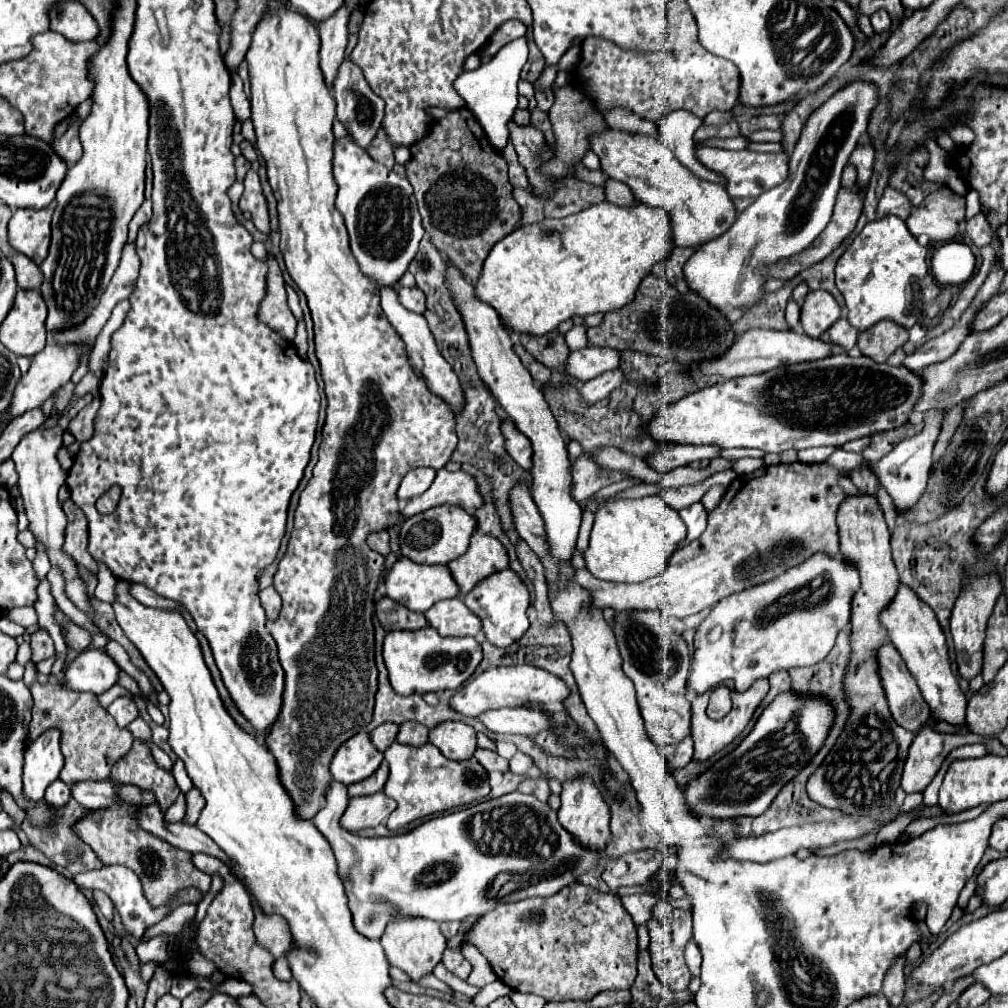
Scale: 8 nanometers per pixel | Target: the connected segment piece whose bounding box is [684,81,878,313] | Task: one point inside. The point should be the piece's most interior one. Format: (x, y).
(784, 221)

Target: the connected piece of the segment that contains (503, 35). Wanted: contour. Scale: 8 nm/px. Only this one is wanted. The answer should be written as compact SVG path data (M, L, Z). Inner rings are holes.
M510 19L510 21L506 21L504 25L498 27L498 31L490 37L488 45L480 51L480 55L482 55L482 57L494 57L504 45L508 45L510 41L514 41L514 39L518 39L518 37L524 37L524 35L526 35L526 25L522 25L522 23L516 21L516 19Z

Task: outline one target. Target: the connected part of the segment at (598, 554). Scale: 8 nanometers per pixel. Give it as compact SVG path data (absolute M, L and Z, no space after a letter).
M652 495L642 499L608 501L596 511L588 549L584 551L584 563L586 569L598 579L614 583L640 583L662 573L668 559L678 549L678 543L684 539L684 521L678 517L676 509L662 501L662 497Z

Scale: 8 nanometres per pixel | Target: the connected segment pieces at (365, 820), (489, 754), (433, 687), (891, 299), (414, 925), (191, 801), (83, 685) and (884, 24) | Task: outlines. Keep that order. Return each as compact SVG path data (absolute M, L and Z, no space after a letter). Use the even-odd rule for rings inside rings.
M374 793L366 797L352 797L348 807L340 819L340 825L356 833L366 827L376 827L388 819L388 815L396 809L396 801L386 797L384 793Z
M476 749L474 757L478 759L478 763L482 763L482 767L486 771L508 771L508 759L500 757L498 753L494 751L488 751L488 749Z
M436 629L390 631L384 639L384 663L398 695L458 689L480 665L482 647L474 637L442 637Z
M888 215L866 225L836 263L836 287L846 301L848 323L858 331L866 331L874 323L890 319L910 329L916 323L916 317L908 311L912 285L922 285L922 279L930 281L926 259L928 249L916 241L900 217Z
M420 917L392 921L386 927L380 943L386 951L388 963L402 969L410 977L410 981L414 981L414 983L418 983L422 977L426 977L434 971L434 967L442 959L442 951L446 949L446 939L440 933L440 925L430 919L420 919Z
M192 787L192 791L186 795L186 817L184 817L184 823L188 825L194 825L200 817L200 811L204 807L204 799L200 795L200 791L196 787Z
M100 649L82 651L66 669L66 683L76 691L104 693L118 683L120 667Z
M880 9L880 11L874 13L874 15L870 15L870 23L872 23L874 31L886 31L886 29L890 29L890 25L892 25L890 15L888 15L884 9Z

